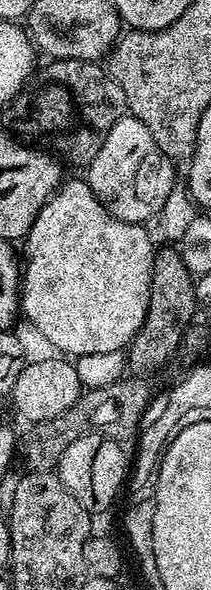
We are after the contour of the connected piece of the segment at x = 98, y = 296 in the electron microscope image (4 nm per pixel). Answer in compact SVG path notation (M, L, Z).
M69 180L63 181L61 185L59 185L58 189L54 191L54 195L52 195L52 197L46 201L44 208L36 216L36 220L32 224L32 228L26 233L26 237L24 239L24 245L26 245L26 262L24 258L24 265L20 270L20 310L24 315L24 318L27 318L27 320L30 321L31 324L34 325L35 328L38 329L39 332L42 333L43 336L55 346L56 349L58 349L55 351L61 352L66 356L77 356L79 354L87 354L88 352L116 352L117 350L122 350L123 348L130 346L131 342L138 334L138 331L145 324L146 313L149 310L150 304L150 277L152 276L153 258L156 251L156 246L155 244L153 245L150 243L150 234L148 231L146 231L146 229L147 227L145 225L136 222L125 222L124 220L120 220L114 214L110 213L110 211L103 206L101 200L94 195L93 188L91 188L89 181L86 180L82 180L82 182L69 182Z

